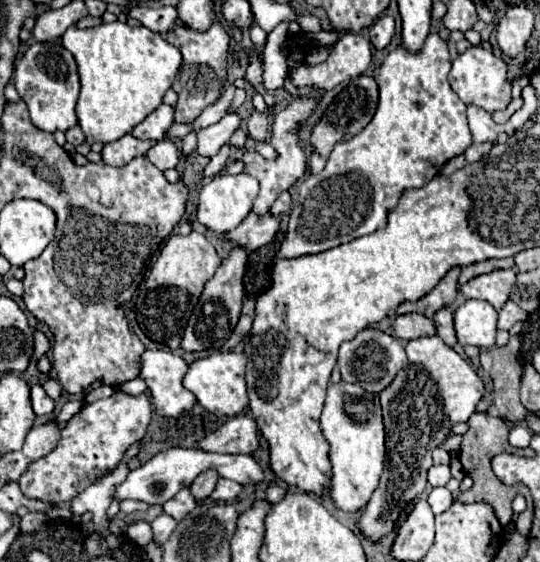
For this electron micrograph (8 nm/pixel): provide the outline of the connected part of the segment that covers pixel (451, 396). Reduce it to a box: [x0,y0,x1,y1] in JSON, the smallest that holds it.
[359,337,483,539]

